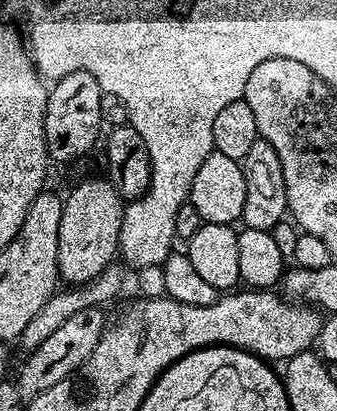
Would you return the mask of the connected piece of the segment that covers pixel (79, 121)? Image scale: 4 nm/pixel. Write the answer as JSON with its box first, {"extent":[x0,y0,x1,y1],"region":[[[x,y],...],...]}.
{"extent":[44,71,105,161],"region":[[[70,71],[58,79],[48,90],[44,130],[49,158],[56,161],[76,161],[92,149],[92,144],[101,136],[100,120],[104,117],[105,98],[98,87],[98,79],[90,71]]]}

